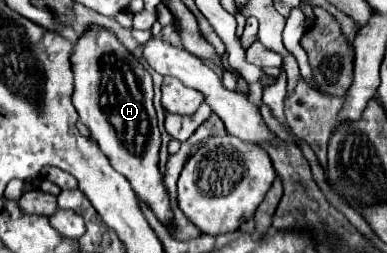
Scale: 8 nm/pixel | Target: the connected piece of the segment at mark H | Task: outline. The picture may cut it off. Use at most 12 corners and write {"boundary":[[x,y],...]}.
{"boundary":[[89,24],[71,68],[79,120],[163,224],[149,72]]}

